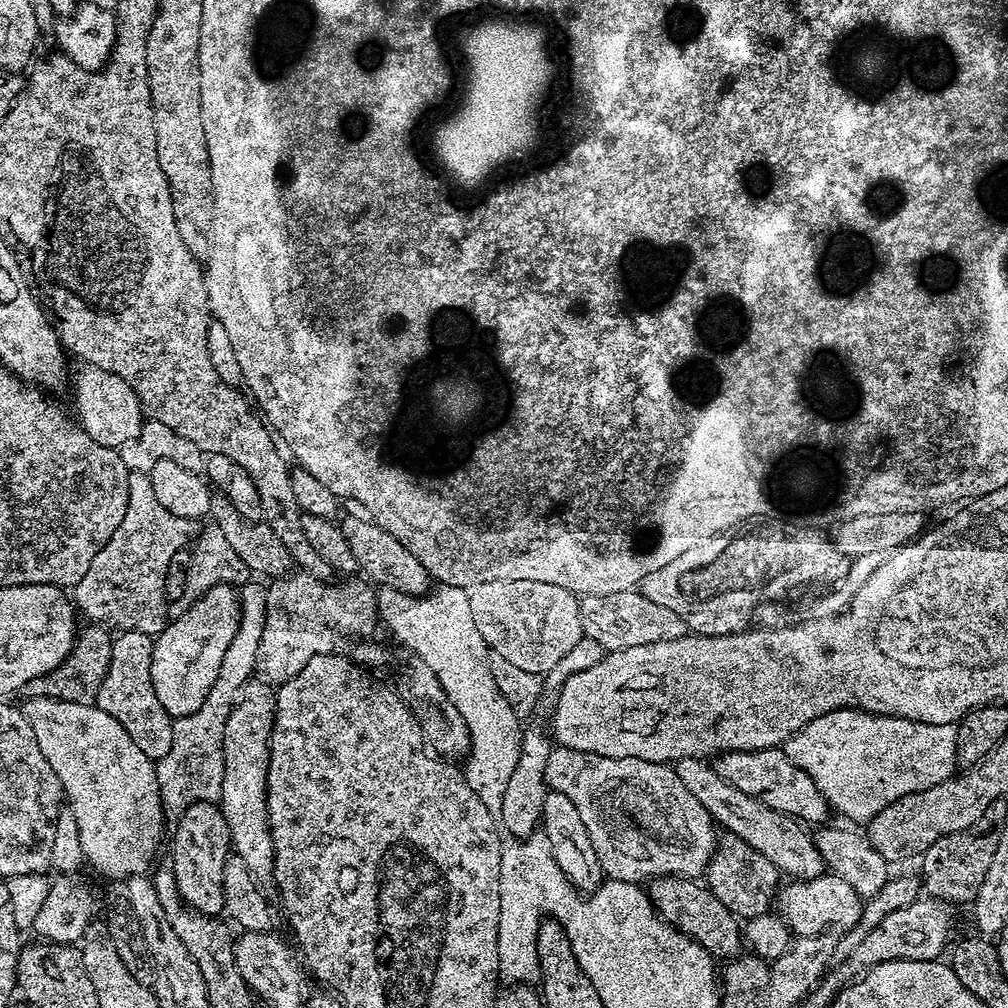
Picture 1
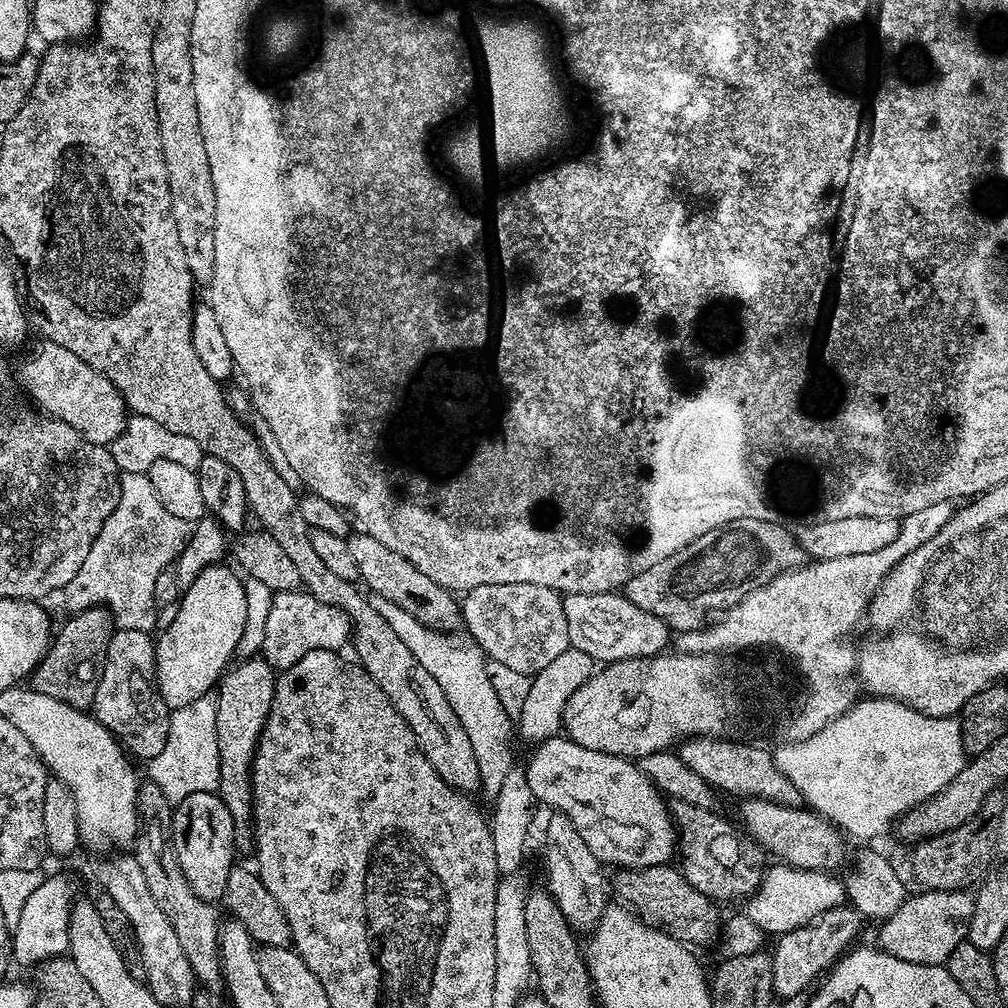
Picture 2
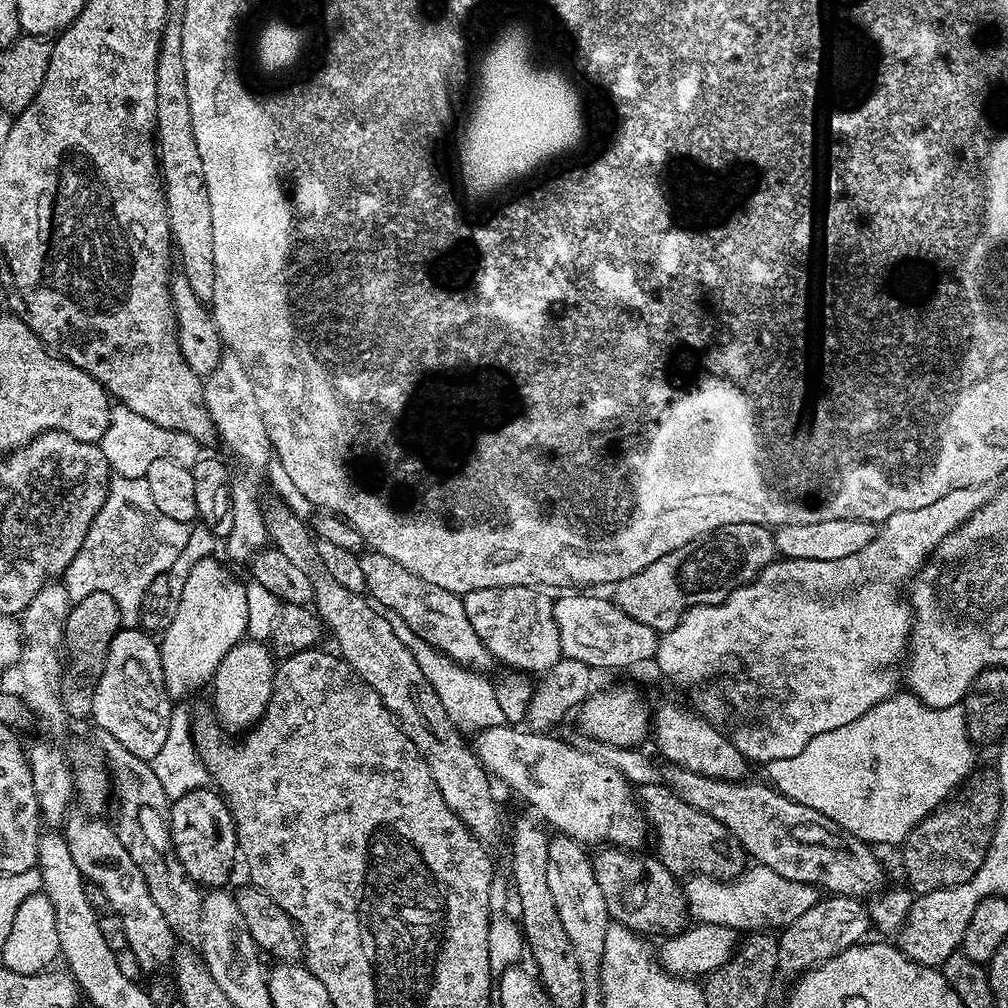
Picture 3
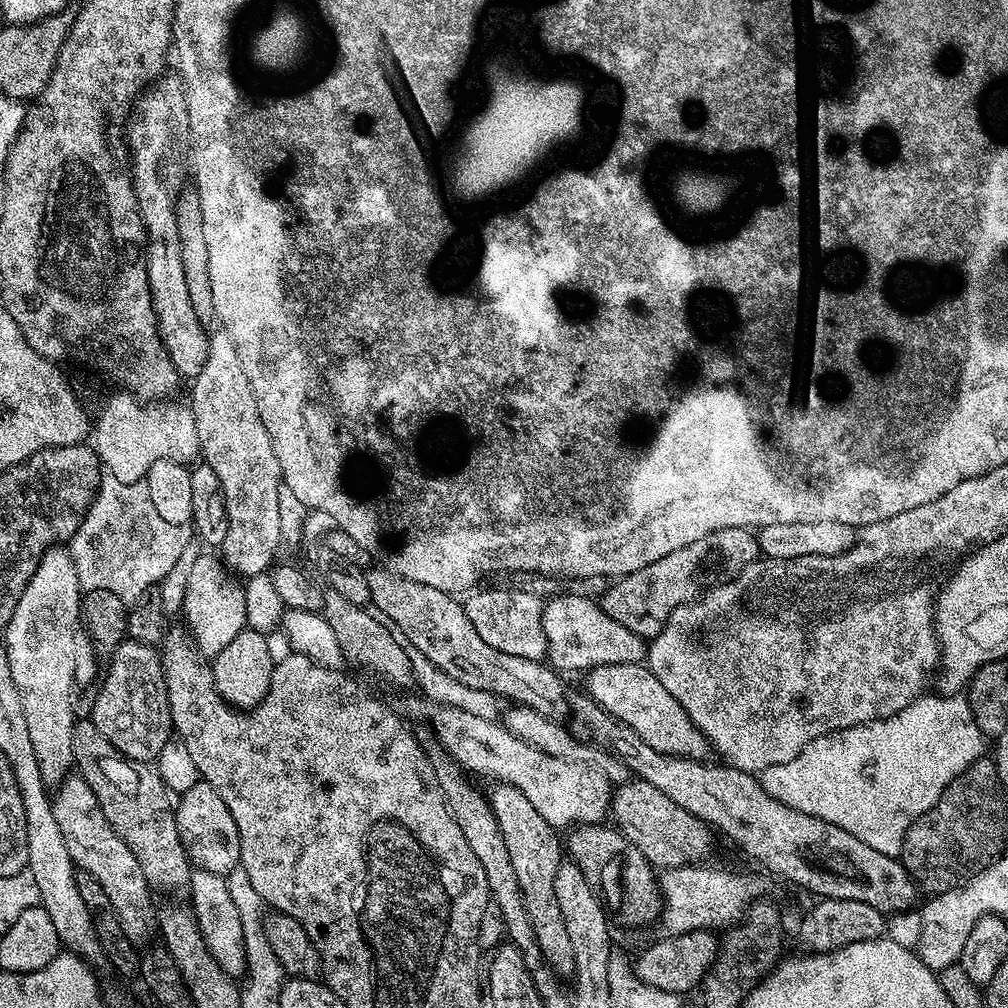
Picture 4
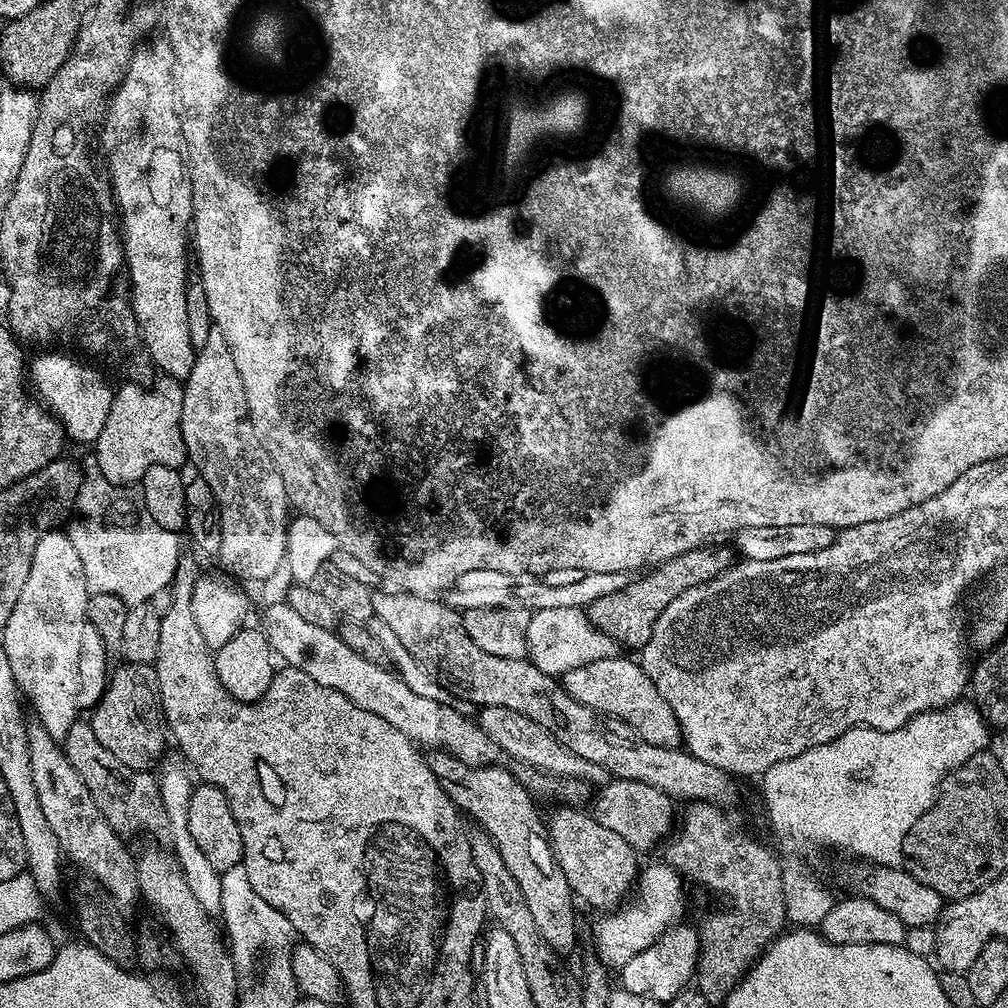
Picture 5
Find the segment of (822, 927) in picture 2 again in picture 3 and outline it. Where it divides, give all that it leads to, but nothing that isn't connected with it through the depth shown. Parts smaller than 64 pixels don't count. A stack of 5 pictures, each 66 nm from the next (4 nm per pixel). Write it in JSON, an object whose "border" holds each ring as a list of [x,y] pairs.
{"border":[[[825,895],[817,899],[806,914],[802,914],[794,923],[789,924],[778,936],[778,969],[791,978],[816,967],[821,960],[829,960],[842,950],[853,948],[865,939],[870,932],[869,909],[863,899],[854,896]]]}

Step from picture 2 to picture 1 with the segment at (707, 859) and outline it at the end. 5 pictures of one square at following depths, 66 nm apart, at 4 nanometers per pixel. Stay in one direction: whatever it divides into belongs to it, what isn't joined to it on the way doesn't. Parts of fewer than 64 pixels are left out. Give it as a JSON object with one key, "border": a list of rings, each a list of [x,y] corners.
{"border":[[[729,834],[719,837],[718,847],[706,869],[706,887],[714,894],[714,898],[718,898],[718,902],[722,902],[722,906],[726,906],[726,910],[733,912],[741,921],[765,915],[774,900],[776,879],[778,876],[774,864],[742,838]]]}

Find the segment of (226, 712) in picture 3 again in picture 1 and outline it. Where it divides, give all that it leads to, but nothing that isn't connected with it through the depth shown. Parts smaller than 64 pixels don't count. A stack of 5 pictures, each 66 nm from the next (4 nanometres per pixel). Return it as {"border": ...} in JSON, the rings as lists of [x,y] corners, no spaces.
{"border":[[[252,678],[234,702],[222,734],[225,773],[222,774],[218,803],[226,818],[231,851],[246,862],[246,870],[250,870],[261,886],[272,880],[274,866],[274,846],[268,825],[268,743],[275,717],[276,693],[273,685],[263,679]]]}

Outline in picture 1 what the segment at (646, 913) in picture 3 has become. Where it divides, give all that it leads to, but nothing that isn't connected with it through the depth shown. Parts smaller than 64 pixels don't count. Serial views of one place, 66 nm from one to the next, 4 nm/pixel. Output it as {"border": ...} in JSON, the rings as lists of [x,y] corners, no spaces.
{"border":[[[658,876],[647,885],[646,893],[652,900],[656,913],[667,924],[673,924],[682,934],[686,934],[694,942],[701,944],[717,961],[734,960],[745,951],[746,945],[742,935],[741,921],[733,912],[726,910],[726,906],[722,906],[722,902],[718,902],[718,898],[714,898],[714,894],[703,883],[687,876]]]}

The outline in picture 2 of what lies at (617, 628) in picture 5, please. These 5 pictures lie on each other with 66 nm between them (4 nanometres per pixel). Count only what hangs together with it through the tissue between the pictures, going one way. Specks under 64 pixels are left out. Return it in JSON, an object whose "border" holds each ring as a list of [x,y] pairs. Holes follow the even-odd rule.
{"border":[[[738,518],[721,528],[702,534],[690,546],[662,558],[650,570],[634,574],[622,592],[638,610],[654,614],[668,624],[673,633],[695,632],[705,627],[711,612],[723,613],[733,608],[746,594],[766,586],[774,577],[789,568],[805,563],[804,551],[797,537],[783,524],[766,522],[762,518]],[[705,619],[705,620],[704,620]]]}

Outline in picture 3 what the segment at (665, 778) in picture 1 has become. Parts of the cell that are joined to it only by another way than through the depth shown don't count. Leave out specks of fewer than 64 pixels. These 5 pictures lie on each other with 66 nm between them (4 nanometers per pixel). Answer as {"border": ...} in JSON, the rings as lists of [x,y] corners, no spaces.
{"border":[[[501,726],[481,728],[477,736],[480,737],[474,741],[474,751],[481,764],[499,783],[501,780],[528,800],[545,825],[553,824],[563,835],[585,846],[640,850],[647,840],[649,843],[650,825],[633,785],[606,761],[574,749],[547,731]]]}

